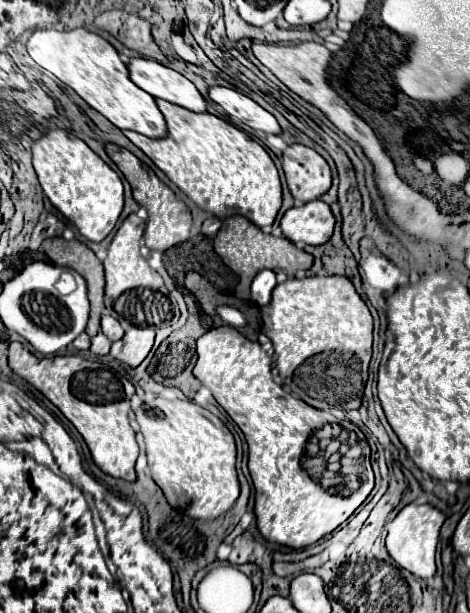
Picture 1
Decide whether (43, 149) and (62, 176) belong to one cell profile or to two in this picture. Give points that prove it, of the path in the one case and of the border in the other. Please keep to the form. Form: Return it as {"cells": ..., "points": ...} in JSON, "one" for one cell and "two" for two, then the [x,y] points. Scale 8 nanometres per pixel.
{"cells":"one","points":[[54,160]]}

